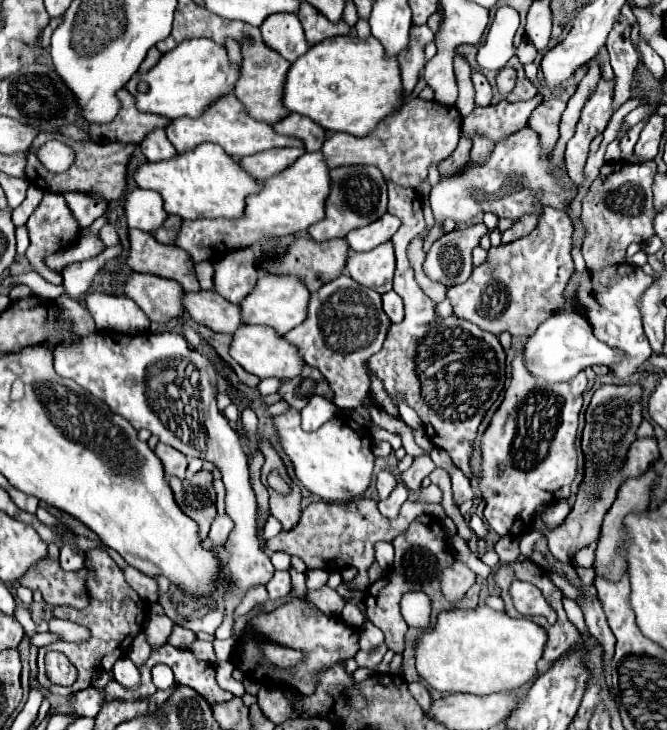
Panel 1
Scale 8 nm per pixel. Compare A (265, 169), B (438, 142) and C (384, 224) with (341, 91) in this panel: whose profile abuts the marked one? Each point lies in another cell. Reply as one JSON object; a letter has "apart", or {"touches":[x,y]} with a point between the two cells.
{"A":"apart","B":{"touches":[371,131]},"C":"apart"}

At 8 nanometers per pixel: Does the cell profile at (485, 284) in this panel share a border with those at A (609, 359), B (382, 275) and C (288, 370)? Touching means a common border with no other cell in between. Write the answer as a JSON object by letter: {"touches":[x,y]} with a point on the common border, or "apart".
{"A":{"touches":[542,322]},"B":"apart","C":"apart"}

